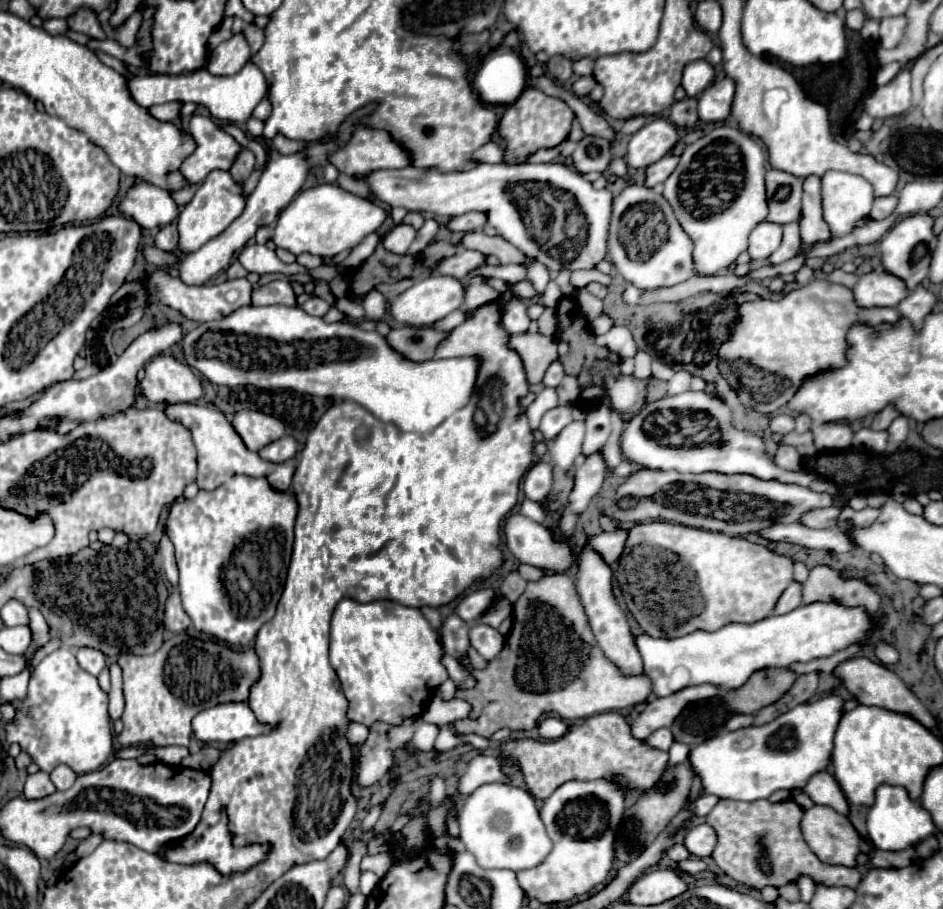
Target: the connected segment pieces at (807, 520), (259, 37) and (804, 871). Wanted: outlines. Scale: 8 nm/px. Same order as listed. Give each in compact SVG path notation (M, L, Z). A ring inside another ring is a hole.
M827 507L827 509L813 509L811 513L805 513L799 521L811 529L827 529L831 525L837 525L839 507Z
M249 23L249 25L243 29L243 37L247 39L247 43L249 43L253 55L261 49L261 45L263 45L263 41L265 41L265 33L263 33L263 29L259 29L259 27L253 25L253 23Z
M721 799L707 815L707 825L711 825L717 833L717 845L711 857L731 879L757 891L767 885L779 889L787 883L797 881L801 875L811 877L817 885L855 889L861 881L859 871L821 863L815 853L811 853L809 845L803 841L801 819L803 807L799 807L791 799L781 803L771 803L767 799L751 803Z

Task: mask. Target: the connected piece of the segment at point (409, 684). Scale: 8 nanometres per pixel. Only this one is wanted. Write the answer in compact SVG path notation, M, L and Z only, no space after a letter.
M343 599L331 619L331 667L349 701L347 717L363 725L373 721L399 723L403 717L421 715L429 693L447 679L441 665L443 649L437 633L419 609L395 601L359 603Z

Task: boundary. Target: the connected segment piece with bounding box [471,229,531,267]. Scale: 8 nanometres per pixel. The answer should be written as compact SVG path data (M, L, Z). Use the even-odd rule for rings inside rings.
M479 229L471 231L471 249L481 251L483 255L493 255L501 263L519 263L519 265L523 263L527 267L531 261L531 257L527 257L523 251L519 251L515 245L511 245L503 237L489 237Z

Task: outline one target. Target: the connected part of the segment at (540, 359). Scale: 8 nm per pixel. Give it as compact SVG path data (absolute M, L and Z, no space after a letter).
M525 333L525 335L511 335L513 349L521 355L527 381L541 383L547 367L559 357L557 355L557 341L553 337L545 337L541 333Z

